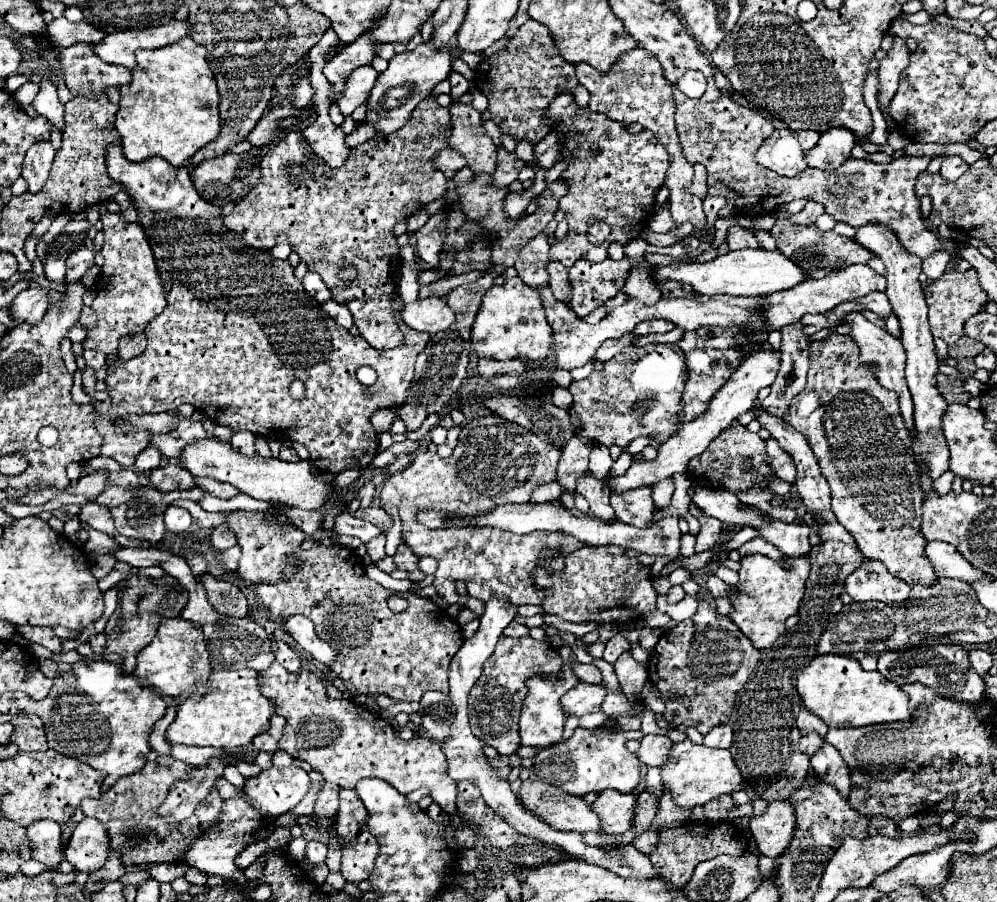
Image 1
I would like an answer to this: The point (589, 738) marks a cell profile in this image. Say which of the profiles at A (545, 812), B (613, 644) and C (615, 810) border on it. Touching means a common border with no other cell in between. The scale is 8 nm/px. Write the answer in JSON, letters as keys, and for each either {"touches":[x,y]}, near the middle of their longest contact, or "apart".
{"A":{"touches":[555,784]},"B":"apart","C":{"touches":[615,790]}}

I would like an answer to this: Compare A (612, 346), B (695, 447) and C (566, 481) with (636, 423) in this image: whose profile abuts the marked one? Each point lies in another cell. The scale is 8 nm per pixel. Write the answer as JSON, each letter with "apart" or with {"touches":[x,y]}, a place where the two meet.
{"A":{"touches":[619,352]},"B":{"touches":[672,434]},"C":{"touches":[585,437]}}

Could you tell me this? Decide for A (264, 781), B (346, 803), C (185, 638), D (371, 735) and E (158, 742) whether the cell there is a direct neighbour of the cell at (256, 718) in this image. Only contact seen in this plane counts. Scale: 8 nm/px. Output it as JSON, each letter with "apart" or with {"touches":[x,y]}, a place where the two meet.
{"A":"apart","B":"apart","C":{"touches":[203,694]},"D":{"touches":[263,694]},"E":{"touches":[170,724]}}

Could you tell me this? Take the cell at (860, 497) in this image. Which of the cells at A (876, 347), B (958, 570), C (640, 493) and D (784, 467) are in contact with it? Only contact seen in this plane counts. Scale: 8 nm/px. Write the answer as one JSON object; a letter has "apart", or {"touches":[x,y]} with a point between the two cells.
{"A":{"touches":[880,383]},"B":{"touches":[928,561]},"C":"apart","D":"apart"}

